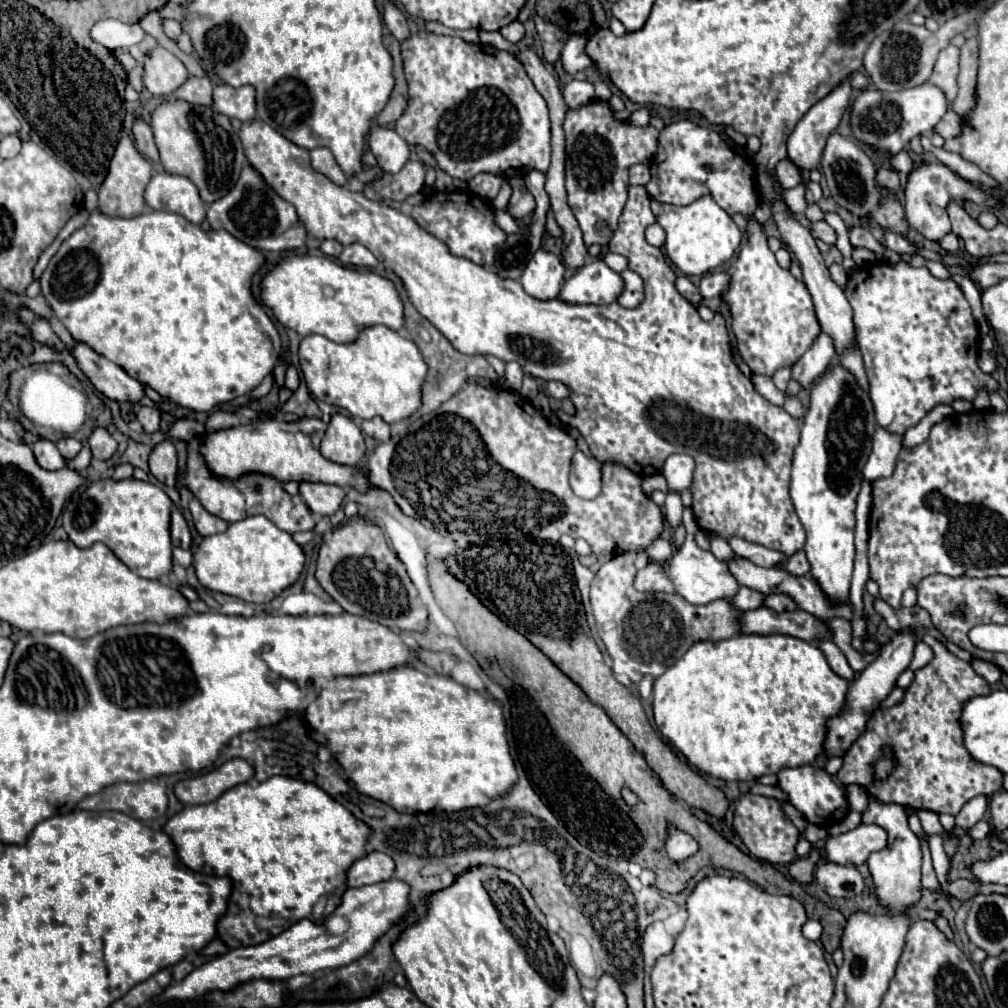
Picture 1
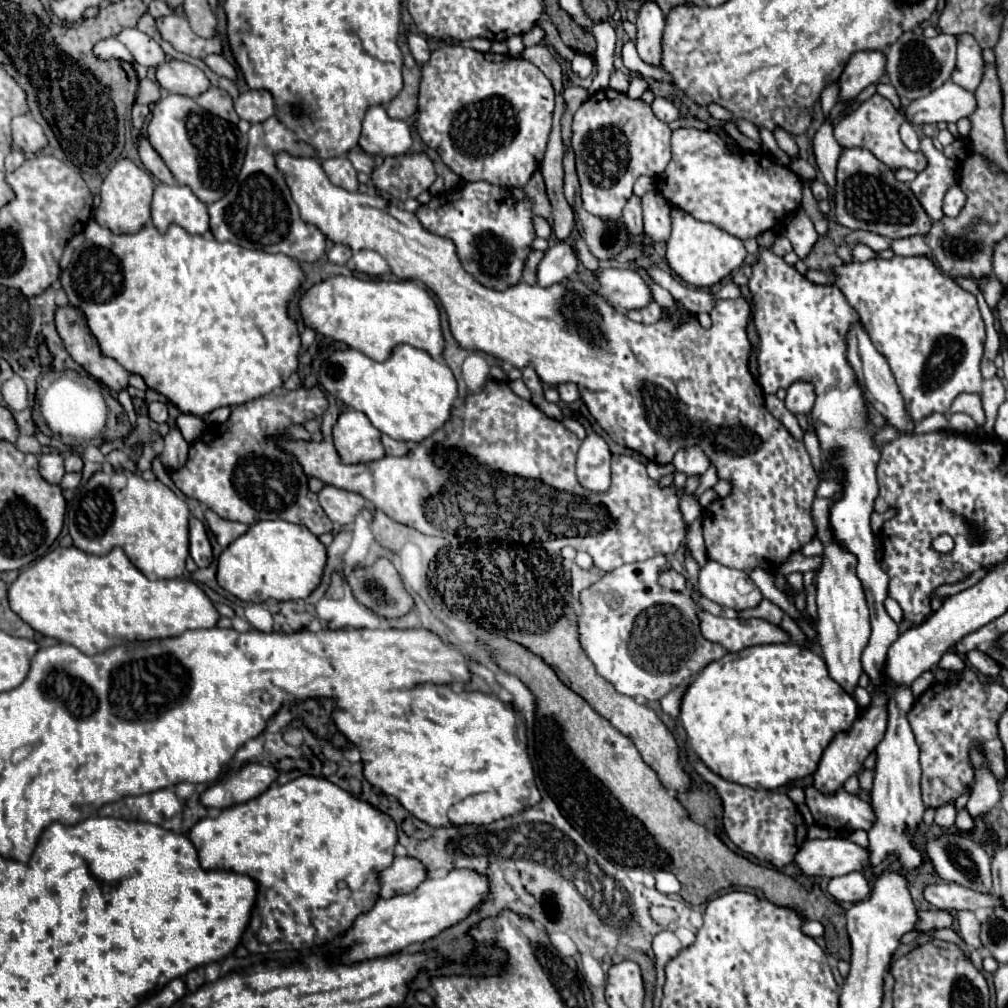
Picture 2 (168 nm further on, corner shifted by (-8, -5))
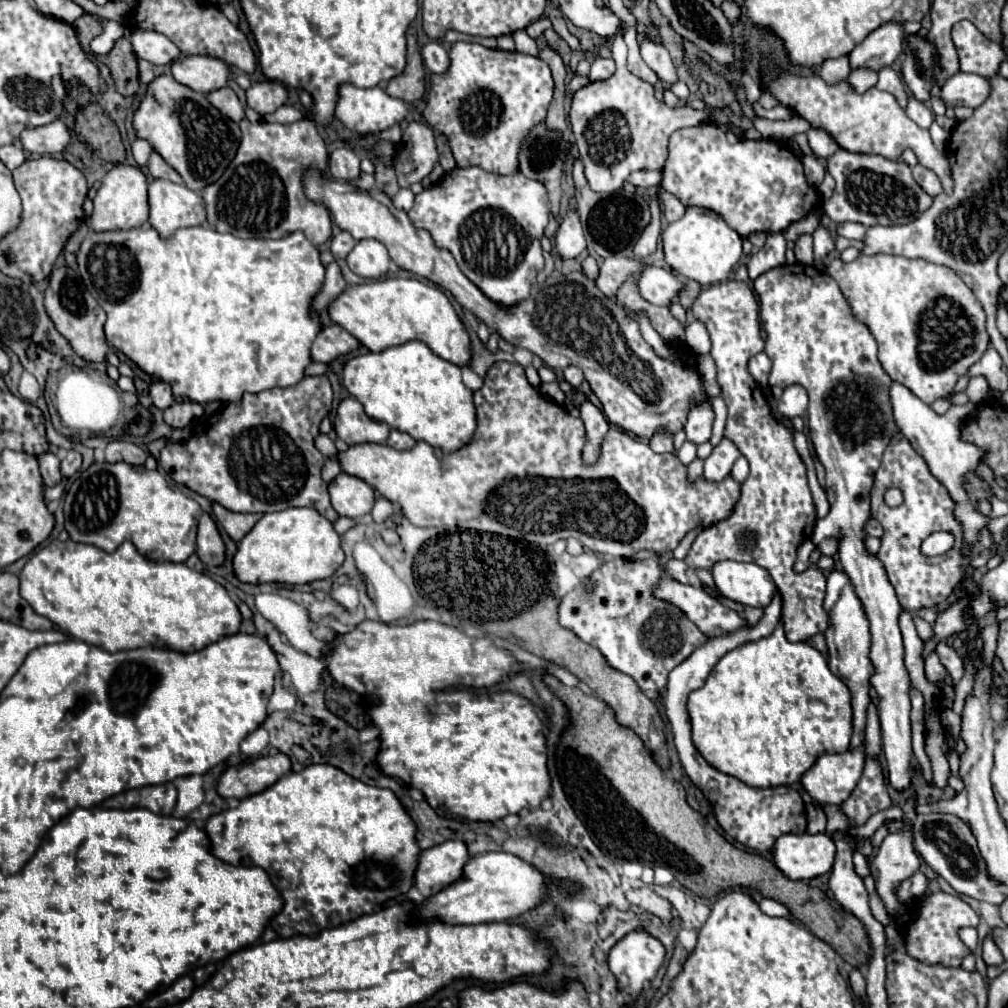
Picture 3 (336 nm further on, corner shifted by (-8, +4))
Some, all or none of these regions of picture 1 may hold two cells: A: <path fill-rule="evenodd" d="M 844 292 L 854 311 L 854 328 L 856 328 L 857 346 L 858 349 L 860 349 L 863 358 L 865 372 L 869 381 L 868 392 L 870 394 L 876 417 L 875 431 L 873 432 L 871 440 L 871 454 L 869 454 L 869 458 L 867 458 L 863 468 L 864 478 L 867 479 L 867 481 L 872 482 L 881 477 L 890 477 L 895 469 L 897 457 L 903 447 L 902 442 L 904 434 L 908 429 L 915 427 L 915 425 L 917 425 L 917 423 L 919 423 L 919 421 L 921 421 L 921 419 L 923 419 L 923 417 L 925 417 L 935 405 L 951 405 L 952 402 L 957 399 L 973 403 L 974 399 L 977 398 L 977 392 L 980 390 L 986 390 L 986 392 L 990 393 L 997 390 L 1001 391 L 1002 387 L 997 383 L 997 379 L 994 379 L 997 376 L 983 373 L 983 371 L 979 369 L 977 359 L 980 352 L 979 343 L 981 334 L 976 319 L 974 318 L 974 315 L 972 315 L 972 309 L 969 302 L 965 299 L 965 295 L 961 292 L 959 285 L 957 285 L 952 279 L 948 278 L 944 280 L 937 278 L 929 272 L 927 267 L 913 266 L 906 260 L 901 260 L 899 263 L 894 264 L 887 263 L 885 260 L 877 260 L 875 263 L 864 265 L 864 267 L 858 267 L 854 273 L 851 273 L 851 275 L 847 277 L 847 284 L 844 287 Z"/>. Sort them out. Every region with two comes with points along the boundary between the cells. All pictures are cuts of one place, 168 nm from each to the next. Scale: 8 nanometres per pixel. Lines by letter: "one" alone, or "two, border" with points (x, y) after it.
A: two, border (876, 424), (878, 423), (890, 432), (903, 434)

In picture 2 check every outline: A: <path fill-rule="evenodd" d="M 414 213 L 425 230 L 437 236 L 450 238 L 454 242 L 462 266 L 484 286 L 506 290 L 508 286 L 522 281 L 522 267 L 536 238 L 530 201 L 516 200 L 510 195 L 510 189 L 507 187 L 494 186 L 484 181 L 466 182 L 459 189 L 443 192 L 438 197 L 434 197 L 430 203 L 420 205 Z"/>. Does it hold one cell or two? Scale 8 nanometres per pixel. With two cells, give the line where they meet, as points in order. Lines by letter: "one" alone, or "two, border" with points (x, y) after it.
A: one

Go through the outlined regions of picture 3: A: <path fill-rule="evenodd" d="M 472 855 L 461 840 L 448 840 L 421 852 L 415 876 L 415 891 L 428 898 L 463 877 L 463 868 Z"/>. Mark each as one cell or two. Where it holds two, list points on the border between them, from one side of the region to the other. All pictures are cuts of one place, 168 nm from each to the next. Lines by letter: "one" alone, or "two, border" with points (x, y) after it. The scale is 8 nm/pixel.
A: one

